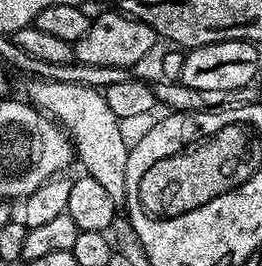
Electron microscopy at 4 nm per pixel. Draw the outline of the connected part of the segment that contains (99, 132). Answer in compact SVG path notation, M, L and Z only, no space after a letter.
M34 79L29 84L24 93L25 100L66 130L70 144L74 147L77 164L80 163L86 168L83 169L85 176L102 184L104 191L108 191L108 196L116 203L125 202L130 145L122 134L123 122L116 115L112 115L105 96L97 88L76 83Z

